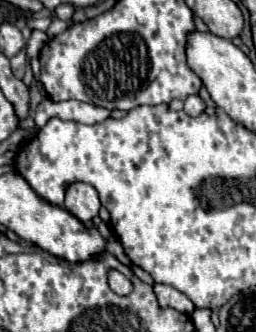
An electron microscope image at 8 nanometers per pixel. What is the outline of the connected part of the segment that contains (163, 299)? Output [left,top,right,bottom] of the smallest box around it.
[154,285,194,315]

